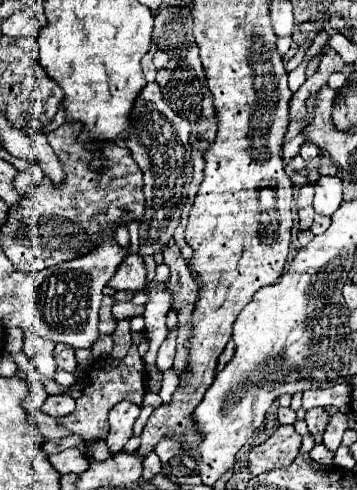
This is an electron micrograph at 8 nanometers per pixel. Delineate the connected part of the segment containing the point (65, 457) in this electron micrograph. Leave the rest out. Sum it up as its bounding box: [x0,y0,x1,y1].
[49,448,89,474]

